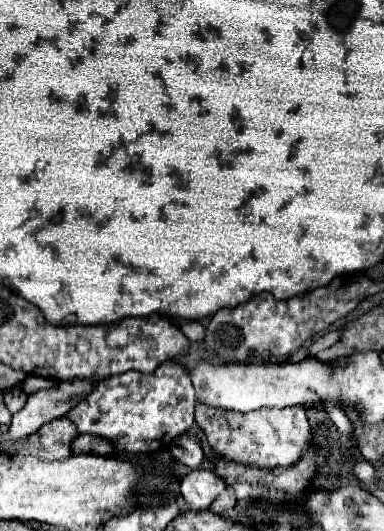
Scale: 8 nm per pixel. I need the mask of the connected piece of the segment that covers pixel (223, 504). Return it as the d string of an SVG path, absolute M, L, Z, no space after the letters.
M228 486L218 498L216 498L216 504L214 504L214 512L224 512L224 510L228 510L228 508L234 508L236 506L236 498L234 498L234 492L232 492L232 488Z

